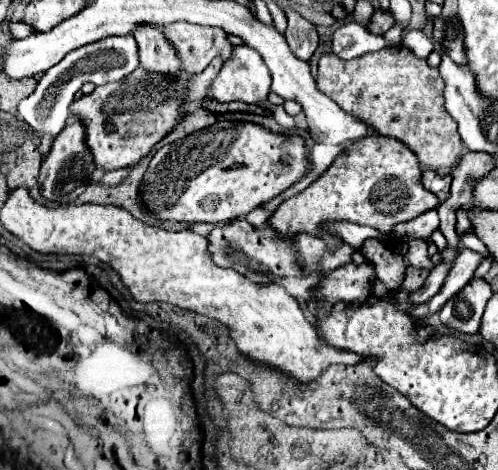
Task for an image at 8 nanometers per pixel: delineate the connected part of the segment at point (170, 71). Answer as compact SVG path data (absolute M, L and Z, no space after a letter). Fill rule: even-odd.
M140 25L134 31L134 39L138 45L140 67L150 73L168 75L172 79L180 77L180 59L176 57L172 45L164 37L160 27Z

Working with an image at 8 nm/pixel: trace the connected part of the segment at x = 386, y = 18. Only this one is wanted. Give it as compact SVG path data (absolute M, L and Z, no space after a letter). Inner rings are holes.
M380 9L380 11L376 11L376 13L372 15L372 19L370 19L370 23L368 23L368 31L374 33L374 35L382 35L382 33L386 33L392 25L394 25L392 15L390 15L390 13L384 13L384 11Z

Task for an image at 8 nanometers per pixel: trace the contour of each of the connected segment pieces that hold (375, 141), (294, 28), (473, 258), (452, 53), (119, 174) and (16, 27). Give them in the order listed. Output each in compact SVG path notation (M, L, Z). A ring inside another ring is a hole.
M374 135L346 147L326 173L298 195L286 199L274 211L270 225L286 237L292 237L294 233L320 237L334 249L341 241L322 227L326 221L352 221L378 229L382 235L390 235L398 223L406 223L436 209L438 203L438 197L422 187L422 173L416 155L406 145L400 145L400 141Z
M286 9L286 17L288 17L288 29L286 29L286 41L292 49L292 53L310 63L318 45L320 45L320 35L316 31L316 27L306 21L300 13L296 13L294 9Z
M462 249L462 253L454 259L452 269L450 269L442 289L428 301L428 313L426 313L424 321L428 317L432 317L434 313L438 313L450 297L454 297L456 293L460 293L460 289L464 289L464 285L472 279L474 269L480 265L480 261L482 261L482 257L478 253L474 253L470 249Z
M430 17L434 21L434 41L442 45L442 51L458 65L464 65L464 31L460 27L458 17Z
M122 169L122 171L106 171L100 179L96 179L96 183L100 183L100 185L108 185L108 187L112 187L112 185L120 185L120 183L128 177L128 173L130 173L130 169Z
M10 23L8 31L10 31L8 35L12 39L24 39L24 37L28 37L28 35L34 33L34 29L30 25L26 25L26 23Z

